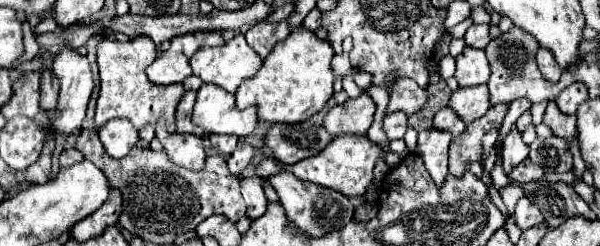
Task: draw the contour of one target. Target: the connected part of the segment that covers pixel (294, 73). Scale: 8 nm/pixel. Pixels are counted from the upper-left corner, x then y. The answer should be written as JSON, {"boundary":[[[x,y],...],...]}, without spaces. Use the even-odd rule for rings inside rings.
{"boundary":[[[306,27],[294,29],[286,41],[278,43],[274,51],[266,57],[264,65],[256,77],[244,81],[236,91],[236,107],[246,109],[250,105],[258,107],[260,121],[266,123],[302,123],[314,113],[322,111],[328,99],[334,95],[332,83],[332,57],[334,49],[328,41],[318,39]]]}

